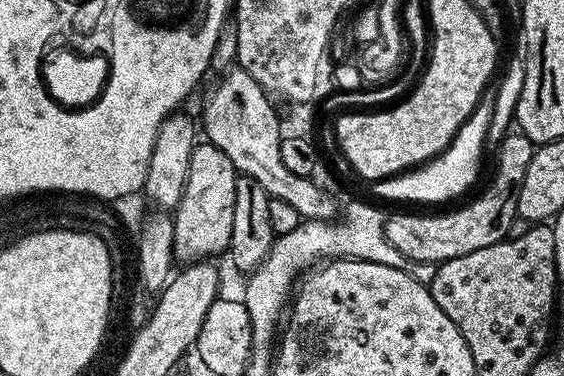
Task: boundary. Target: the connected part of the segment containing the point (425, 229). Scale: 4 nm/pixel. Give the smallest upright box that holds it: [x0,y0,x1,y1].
[385,132,535,264]

